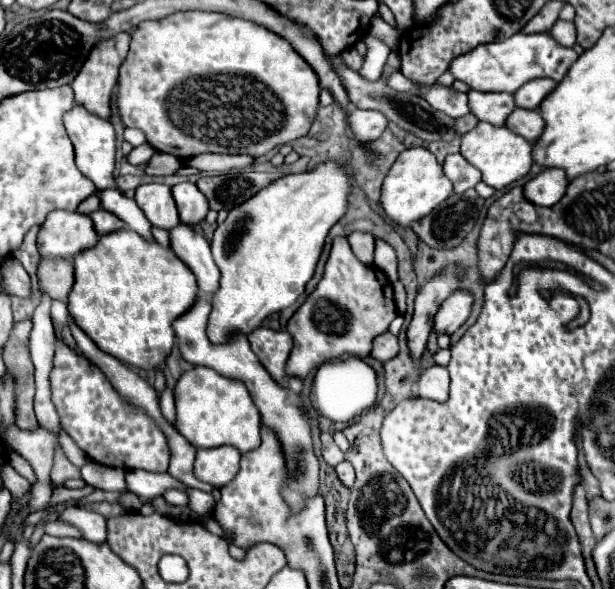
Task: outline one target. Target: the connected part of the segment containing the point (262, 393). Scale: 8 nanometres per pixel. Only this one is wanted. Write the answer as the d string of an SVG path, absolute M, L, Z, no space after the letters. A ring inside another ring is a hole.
M198 298L196 304L174 322L180 352L188 362L192 362L196 366L210 366L216 372L220 372L228 378L242 380L246 384L248 392L254 398L254 404L258 406L258 410L262 414L262 424L278 436L278 442L284 452L286 476L288 476L286 486L282 488L282 496L284 496L284 502L288 504L290 512L298 514L304 508L306 500L320 492L320 478L318 478L320 462L312 450L312 434L310 434L308 416L298 406L288 402L288 388L278 384L276 380L272 380L272 376L260 364L258 356L252 352L252 348L244 336L236 334L236 336L232 336L232 340L228 344L218 344L218 346L210 344L210 340L206 336L208 314L210 314L210 302Z

